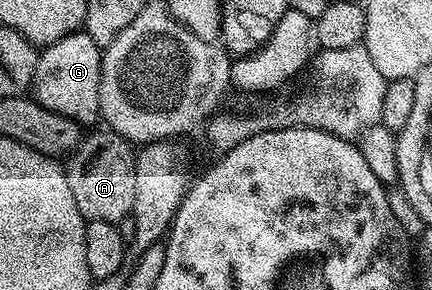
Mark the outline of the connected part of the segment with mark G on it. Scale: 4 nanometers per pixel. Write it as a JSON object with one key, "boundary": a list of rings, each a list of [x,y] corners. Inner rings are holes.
{"boundary":[[[85,32],[70,34],[51,46],[42,47],[31,81],[35,101],[49,108],[49,112],[61,112],[61,116],[69,116],[84,128],[94,127],[101,118],[99,93],[102,63],[103,50]]]}

